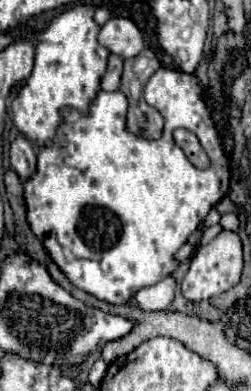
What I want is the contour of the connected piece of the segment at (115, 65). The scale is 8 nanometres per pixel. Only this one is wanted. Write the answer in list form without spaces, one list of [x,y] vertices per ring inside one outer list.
[[[111,54],[111,56],[109,56],[107,72],[105,72],[105,76],[101,78],[101,88],[103,88],[103,90],[119,90],[121,72],[123,72],[123,58]]]

